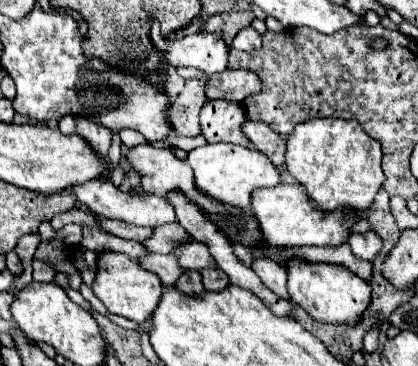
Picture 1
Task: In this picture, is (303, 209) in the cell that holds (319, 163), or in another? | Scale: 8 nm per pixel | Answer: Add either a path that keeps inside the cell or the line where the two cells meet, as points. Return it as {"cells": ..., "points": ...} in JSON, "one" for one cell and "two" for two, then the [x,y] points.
{"cells":"two","points":[[295,182],[305,187],[310,201],[321,210],[329,213],[343,207],[359,215],[361,218]]}

